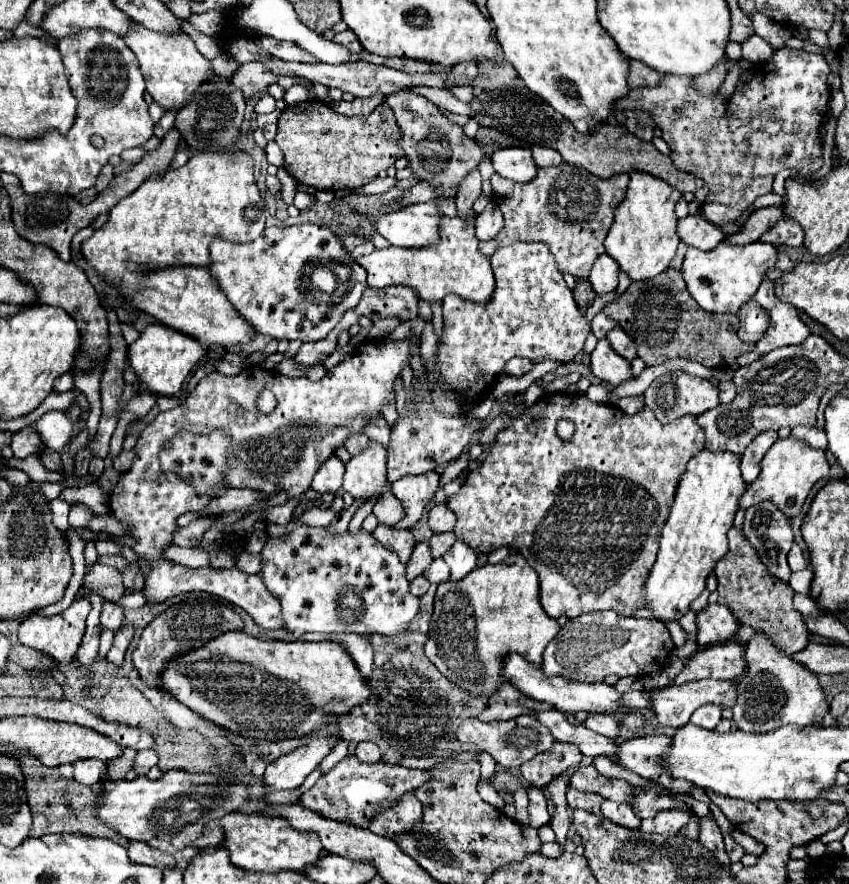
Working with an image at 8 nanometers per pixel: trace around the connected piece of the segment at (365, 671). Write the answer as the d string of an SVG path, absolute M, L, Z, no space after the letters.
M307 633L303 635L305 641L335 641L345 647L345 651L353 657L357 669L361 675L367 679L371 675L373 667L373 649L365 635L355 635L355 633L333 633L333 635L321 635L321 633Z

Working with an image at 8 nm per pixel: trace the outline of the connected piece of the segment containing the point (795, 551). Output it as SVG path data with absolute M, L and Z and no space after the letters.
M793 545L793 547L791 547L787 561L789 561L789 567L791 567L791 571L793 571L793 573L795 573L795 571L801 571L801 569L805 569L805 567L807 567L807 561L805 561L803 551L801 551L801 547L799 547L799 545Z

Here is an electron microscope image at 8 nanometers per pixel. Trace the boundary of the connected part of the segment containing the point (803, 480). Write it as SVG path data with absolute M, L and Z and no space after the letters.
M789 435L787 439L777 439L771 449L765 453L763 461L761 461L761 473L757 477L757 481L747 485L747 491L743 493L739 505L743 509L765 501L765 499L773 499L773 503L787 515L787 517L795 517L803 505L803 501L807 499L811 487L829 475L829 463L825 459L825 451L823 449L815 449L809 447L805 441Z

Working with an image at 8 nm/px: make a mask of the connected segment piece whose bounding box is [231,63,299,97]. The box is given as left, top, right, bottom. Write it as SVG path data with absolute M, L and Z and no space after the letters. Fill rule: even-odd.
M243 63L235 75L231 77L231 83L243 91L245 97L253 97L255 93L261 93L267 89L267 85L278 83L283 89L289 85L298 83L298 77L279 77L273 71L269 71L263 63Z

